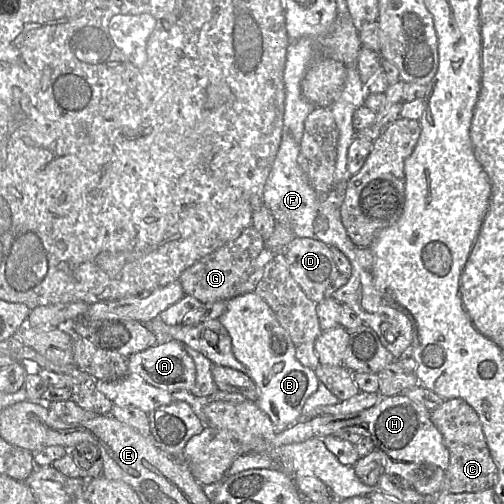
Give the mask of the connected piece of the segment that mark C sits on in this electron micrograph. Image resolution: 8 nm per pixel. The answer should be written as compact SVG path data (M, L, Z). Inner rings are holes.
M463 399L444 400L431 411L431 420L443 436L450 453L450 462L441 484L440 492L471 493L494 488L498 469L483 432L482 423L476 411Z

